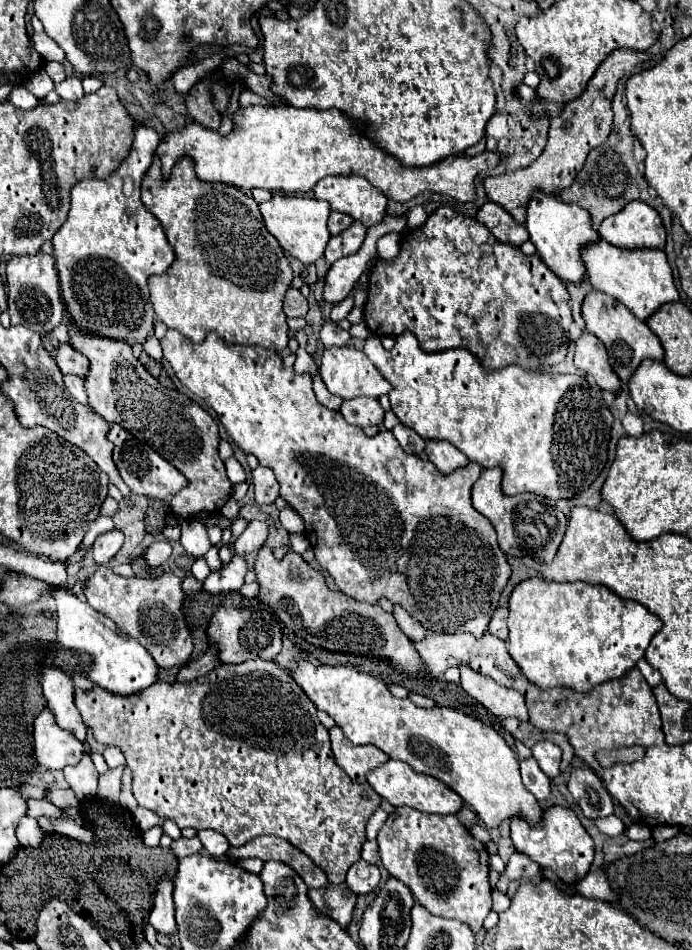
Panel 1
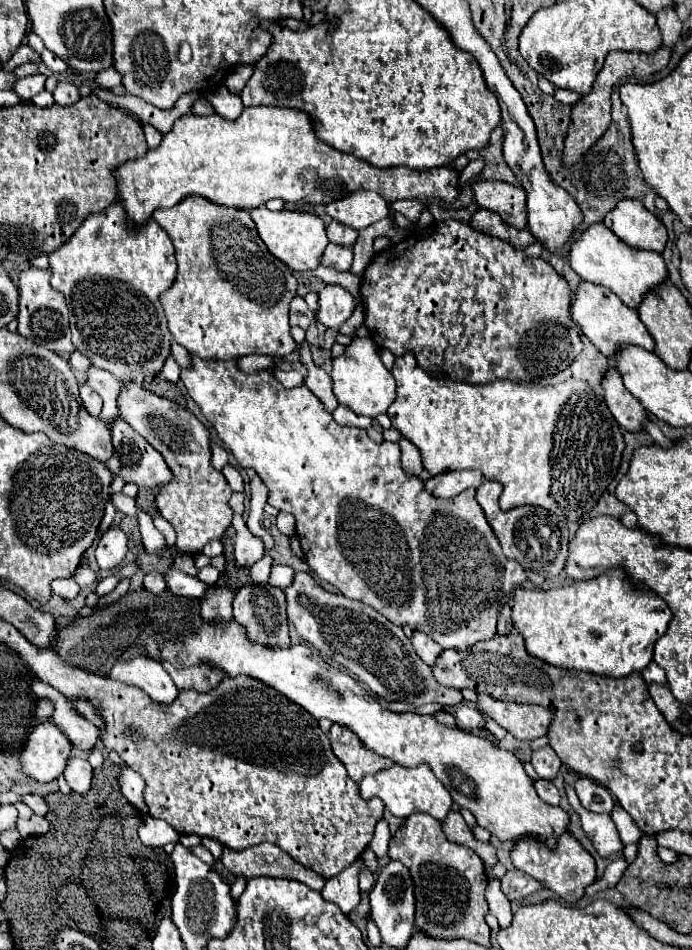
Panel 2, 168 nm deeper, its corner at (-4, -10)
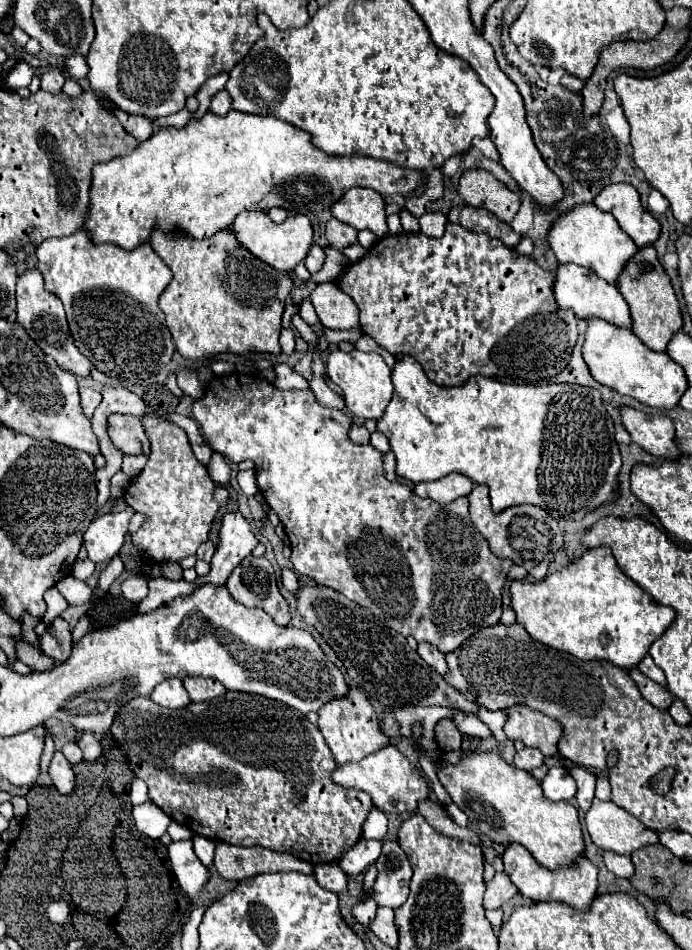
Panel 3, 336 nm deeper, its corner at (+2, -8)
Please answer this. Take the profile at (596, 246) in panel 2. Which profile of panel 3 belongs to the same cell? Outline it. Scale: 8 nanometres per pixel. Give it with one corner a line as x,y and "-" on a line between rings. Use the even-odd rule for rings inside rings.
594,203
576,205
574,209
558,217
548,231
548,245
560,263
576,263
588,267
612,285
616,283
620,269
624,269
624,261
628,261
628,257
636,253
636,245
626,237
612,213
598,209

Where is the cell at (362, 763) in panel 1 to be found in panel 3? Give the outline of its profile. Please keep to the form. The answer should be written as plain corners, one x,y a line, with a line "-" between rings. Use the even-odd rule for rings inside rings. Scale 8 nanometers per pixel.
348,685
348,695
338,697
334,701
328,701
318,711
318,729
322,731
326,745
330,747
336,763
352,763
364,759
368,753
376,753
376,749
382,749
390,743
384,733
380,733
378,727
378,715
374,707
368,701
368,695
362,693
358,687

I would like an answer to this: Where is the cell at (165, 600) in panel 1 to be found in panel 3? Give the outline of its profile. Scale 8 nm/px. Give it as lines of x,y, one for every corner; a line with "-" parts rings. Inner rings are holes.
186,677
184,679
184,687
188,689
188,695
192,697
194,703
202,703
202,701
210,701
214,697
224,695
224,685
220,685
220,681
216,679
202,679
202,677

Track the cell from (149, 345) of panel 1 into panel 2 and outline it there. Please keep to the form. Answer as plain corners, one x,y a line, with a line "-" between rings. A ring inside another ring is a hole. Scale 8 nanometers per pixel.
170,355
170,359
166,359
166,361
164,361
162,375
164,375
170,383
176,383
176,381
178,381
178,377
180,377
180,367
178,367
178,363
174,361
174,357
172,357
172,355

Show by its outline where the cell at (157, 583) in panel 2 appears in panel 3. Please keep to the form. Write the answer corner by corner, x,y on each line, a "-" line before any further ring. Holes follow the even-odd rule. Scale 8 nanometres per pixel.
132,575
122,583
122,597
130,603
140,603
148,595
148,585
142,575

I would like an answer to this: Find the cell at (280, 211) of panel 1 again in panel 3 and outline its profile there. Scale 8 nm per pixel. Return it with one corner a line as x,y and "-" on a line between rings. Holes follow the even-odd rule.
244,211
240,213
234,223
230,225
230,231
236,235
236,241
248,249
256,259
264,261
266,265
290,273
300,261
304,261
310,245
312,245
312,225
306,215
296,215
288,217
284,223
276,225
266,213
252,213

